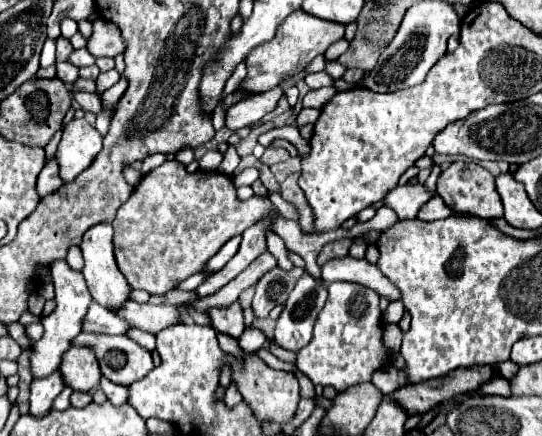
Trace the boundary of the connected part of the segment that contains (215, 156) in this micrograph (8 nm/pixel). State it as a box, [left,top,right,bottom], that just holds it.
[200,152,222,170]

